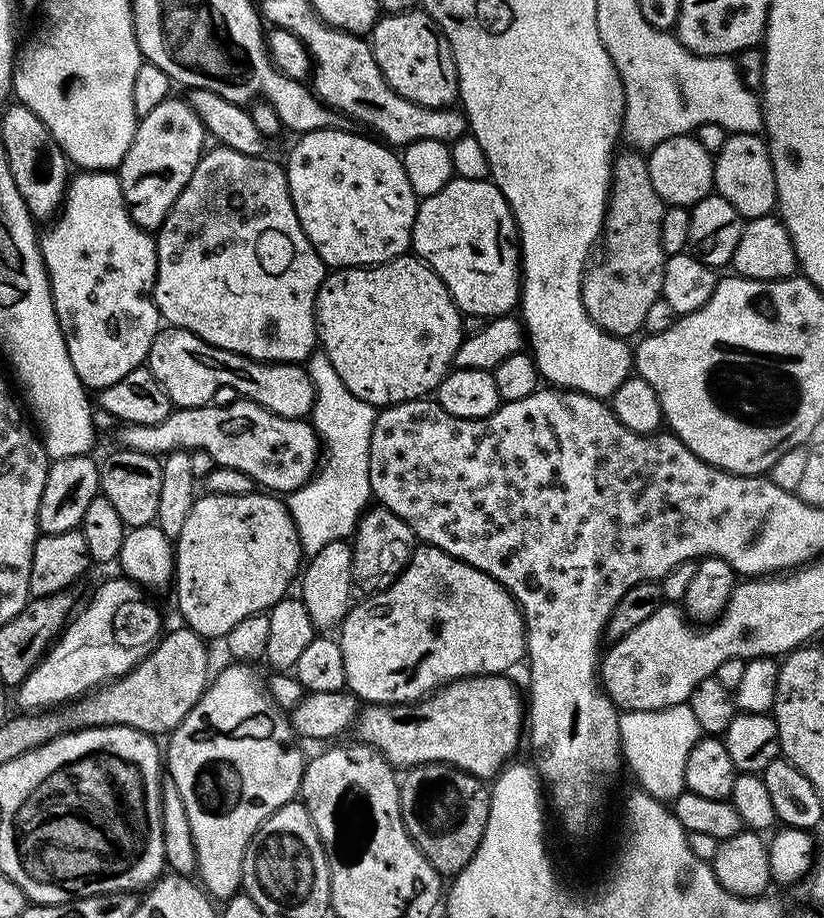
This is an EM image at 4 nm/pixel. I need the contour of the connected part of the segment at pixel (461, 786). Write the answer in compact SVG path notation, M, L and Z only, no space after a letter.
M415 764L399 777L402 822L420 853L441 877L452 878L478 850L490 814L489 785L449 764Z

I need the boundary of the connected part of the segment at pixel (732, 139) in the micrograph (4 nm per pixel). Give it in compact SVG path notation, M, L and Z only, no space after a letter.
M733 132L722 142L722 150L714 154L715 195L726 198L744 221L771 216L777 211L774 166L763 135L754 132Z

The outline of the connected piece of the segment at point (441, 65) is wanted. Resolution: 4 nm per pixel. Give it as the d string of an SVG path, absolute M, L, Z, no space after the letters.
M423 10L410 12L390 12L381 15L370 33L372 53L378 62L378 70L395 92L402 94L410 102L427 108L450 108L457 103L460 94L460 79L454 62L452 47L444 31L436 24L436 19Z

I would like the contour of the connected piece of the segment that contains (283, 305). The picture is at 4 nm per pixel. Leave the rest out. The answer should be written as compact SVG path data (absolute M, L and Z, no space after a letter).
M212 146L200 157L194 174L190 174L190 182L178 194L170 214L162 222L162 226L155 233L156 257L156 285L152 287L152 299L156 302L156 309L161 317L171 327L185 328L198 338L210 342L210 346L218 346L222 350L230 350L234 354L242 354L251 360L262 360L265 364L298 364L303 365L311 352L317 351L316 338L316 295L320 284L326 275L326 265L314 250L310 238L302 230L302 222L294 210L294 202L290 198L288 189L288 174L274 161L264 156L247 156L238 154L238 150L230 150L223 146Z

